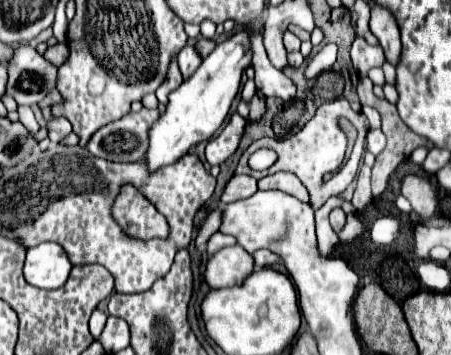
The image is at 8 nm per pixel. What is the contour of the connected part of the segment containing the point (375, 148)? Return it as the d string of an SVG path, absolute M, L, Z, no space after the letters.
M370 130L368 132L368 150L374 156L378 156L384 148L386 148L386 136L382 132L378 132L378 130Z

